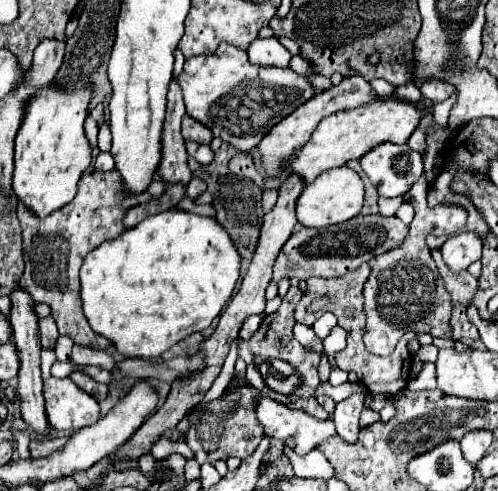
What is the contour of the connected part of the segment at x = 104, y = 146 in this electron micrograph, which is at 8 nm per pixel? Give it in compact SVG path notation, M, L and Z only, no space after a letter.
M107 120L99 126L98 148L103 152L109 152L112 145L112 136Z

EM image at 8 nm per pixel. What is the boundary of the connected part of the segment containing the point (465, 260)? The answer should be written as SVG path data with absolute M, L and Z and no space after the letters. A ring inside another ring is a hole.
M462 232L448 238L442 246L442 258L454 272L466 270L472 260L480 260L482 240L474 232Z

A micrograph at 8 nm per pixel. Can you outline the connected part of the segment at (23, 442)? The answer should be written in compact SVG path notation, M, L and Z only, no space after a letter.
M16 430L14 432L14 440L16 440L16 448L18 448L20 456L22 458L30 458L30 448L28 448L28 444L30 444L30 432L28 430Z

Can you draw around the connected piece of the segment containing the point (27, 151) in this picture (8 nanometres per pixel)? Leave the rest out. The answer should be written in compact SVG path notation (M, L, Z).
M52 82L26 104L24 118L16 134L12 190L18 200L22 200L40 218L66 206L76 196L76 184L92 162L92 146L84 134L84 120L90 114L88 104L88 88L82 92L62 92L62 88L54 88Z

